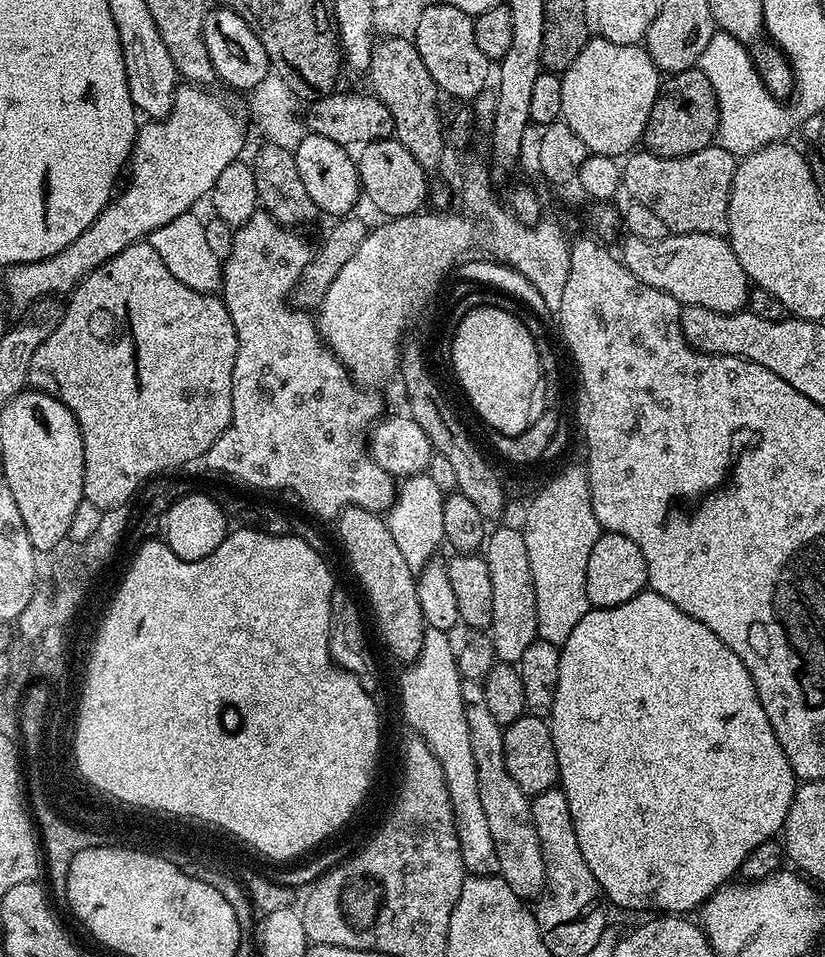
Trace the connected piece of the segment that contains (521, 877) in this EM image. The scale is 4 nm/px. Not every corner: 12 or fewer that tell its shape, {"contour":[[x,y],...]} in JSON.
{"contour":[[479,679],[460,685],[478,798],[499,875],[525,902],[544,891],[532,802],[510,778],[504,728]]}

